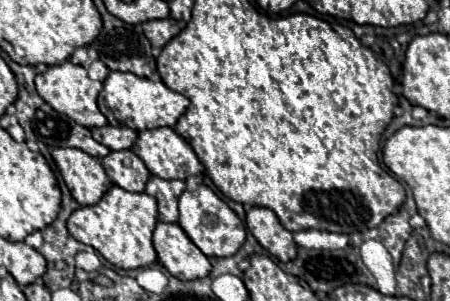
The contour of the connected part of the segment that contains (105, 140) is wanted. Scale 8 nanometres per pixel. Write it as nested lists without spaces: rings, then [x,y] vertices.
[[[102,126],[102,128],[92,128],[92,136],[96,142],[104,144],[110,150],[128,150],[134,146],[138,132],[128,128],[128,126]]]

